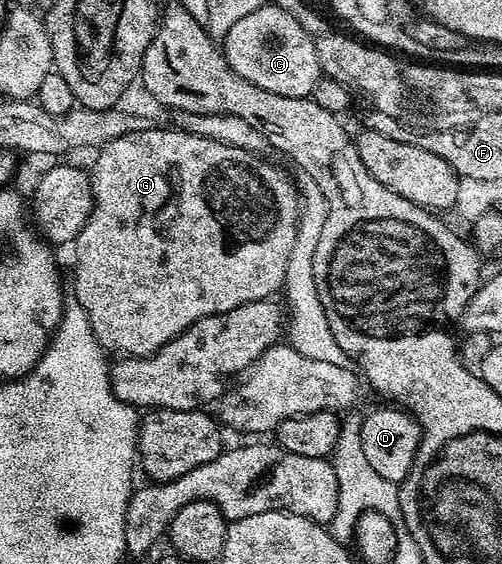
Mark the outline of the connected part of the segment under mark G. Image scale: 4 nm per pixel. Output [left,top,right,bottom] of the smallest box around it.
[72,128,301,358]

